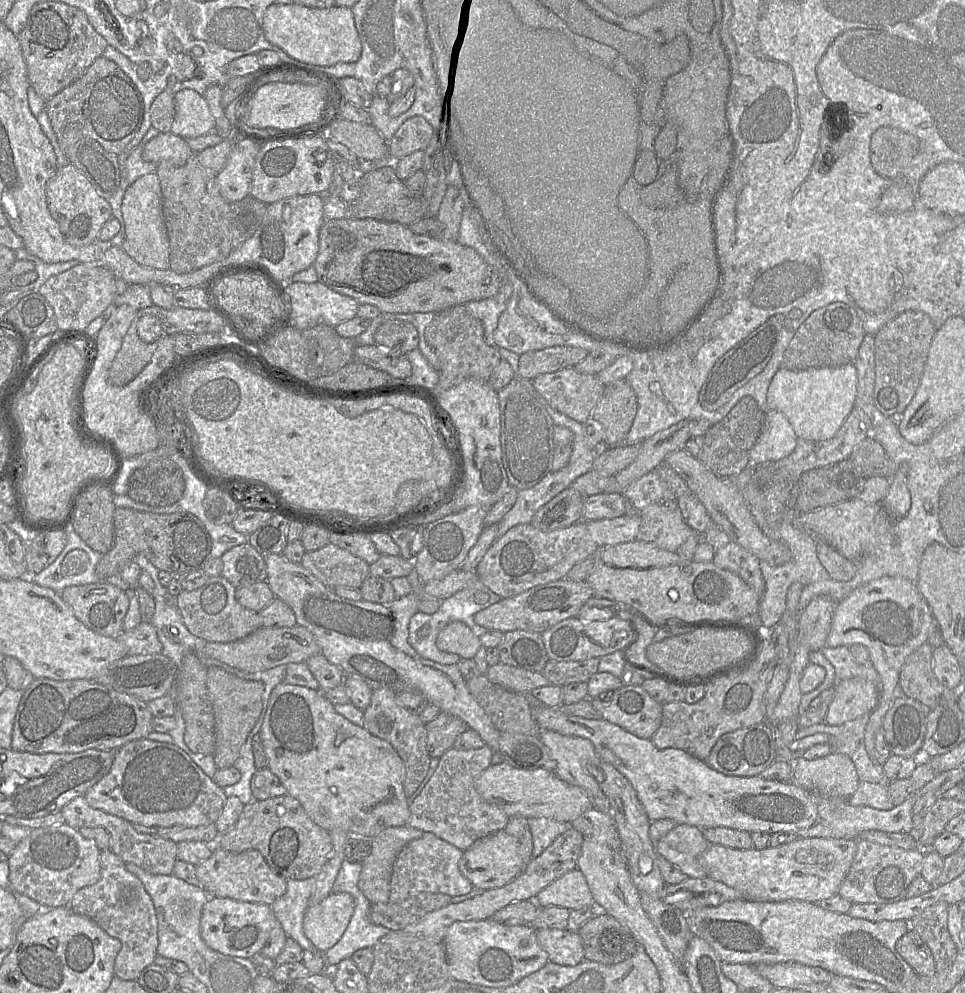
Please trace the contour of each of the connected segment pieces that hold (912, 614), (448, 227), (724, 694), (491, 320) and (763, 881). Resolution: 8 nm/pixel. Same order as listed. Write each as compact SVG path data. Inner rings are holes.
M885 576L856 588L836 605L826 646L861 644L870 652L871 662L880 677L878 706L870 713L864 744L870 760L883 770L876 757L875 736L883 729L884 718L899 695L900 671L907 658L928 643L936 621L915 582L899 576Z
M449 185L437 214L443 225L441 239L457 241L464 209L471 202L466 188Z
M767 636L761 645L757 658L749 667L712 680L705 686L705 695L698 702L689 704L684 700L662 703L661 725L651 737L652 743L659 750L667 748L681 749L699 760L707 759L712 748L722 735L766 721L764 696L772 671L777 664L778 655L775 644L771 637Z
M505 284L495 296L465 304L470 314L482 323L485 340L491 346L495 344L494 331L497 329L499 317L506 309L511 295L512 287Z
M798 838L779 847L736 849L711 845L700 857L707 877L738 891L742 899L756 902L804 901L813 904L836 894L857 852L855 839Z

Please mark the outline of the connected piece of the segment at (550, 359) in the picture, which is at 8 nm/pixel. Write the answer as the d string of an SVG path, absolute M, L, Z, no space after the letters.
M555 346L530 351L520 355L517 376L533 380L545 373L574 367L589 355L585 349L570 346Z

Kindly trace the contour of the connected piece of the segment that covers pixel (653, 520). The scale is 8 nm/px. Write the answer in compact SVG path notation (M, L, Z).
M677 503L651 504L639 512L641 524L635 540L650 542L670 552L696 534L684 521Z

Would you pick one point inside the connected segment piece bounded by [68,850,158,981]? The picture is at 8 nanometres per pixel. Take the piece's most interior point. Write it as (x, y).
(118, 903)

